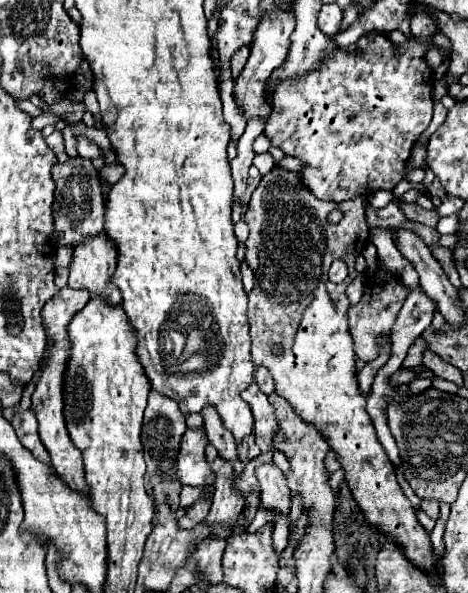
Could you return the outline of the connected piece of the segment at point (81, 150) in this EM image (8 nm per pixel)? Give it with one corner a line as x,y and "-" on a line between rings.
76,134
76,146
78,146
78,154
82,156
82,158
98,158
98,156
102,156
102,152
100,152
100,148
94,144
94,142
90,142
86,136
82,136
82,134

